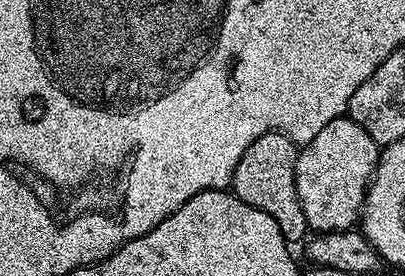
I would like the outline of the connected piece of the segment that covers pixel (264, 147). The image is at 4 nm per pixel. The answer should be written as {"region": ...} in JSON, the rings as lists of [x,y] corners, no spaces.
{"region":[[[269,131],[248,149],[244,149],[244,157],[240,157],[240,165],[236,165],[232,180],[232,194],[240,201],[260,209],[260,213],[268,213],[276,225],[280,225],[280,233],[284,233],[287,244],[301,244],[307,238],[308,228],[304,209],[296,193],[296,161],[299,148],[287,135],[280,131]]]}

